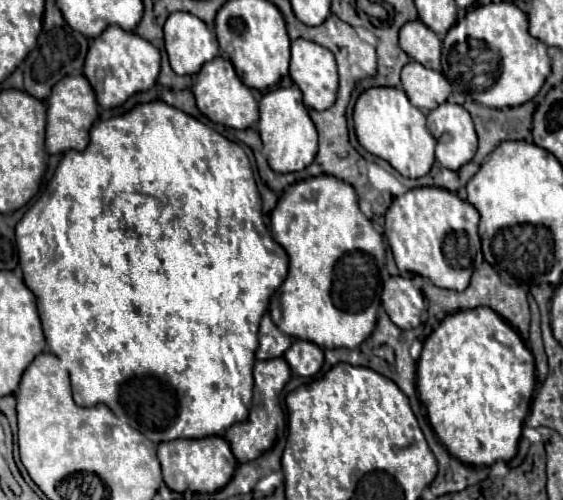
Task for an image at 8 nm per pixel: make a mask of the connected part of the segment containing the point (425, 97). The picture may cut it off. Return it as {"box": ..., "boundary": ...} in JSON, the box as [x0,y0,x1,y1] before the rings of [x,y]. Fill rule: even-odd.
{"box":[401,61,451,113],"boundary":[[[409,61],[403,67],[401,87],[407,93],[409,101],[425,113],[429,113],[435,107],[439,107],[441,103],[445,103],[451,93],[451,85],[439,71],[427,69],[415,61]]]}

